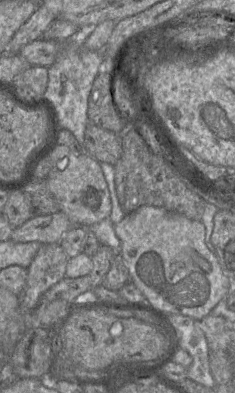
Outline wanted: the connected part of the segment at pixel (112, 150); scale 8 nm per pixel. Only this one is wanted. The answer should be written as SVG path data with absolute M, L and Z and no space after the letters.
M88 124L84 135L86 153L98 162L113 166L122 155L121 136L94 124Z

